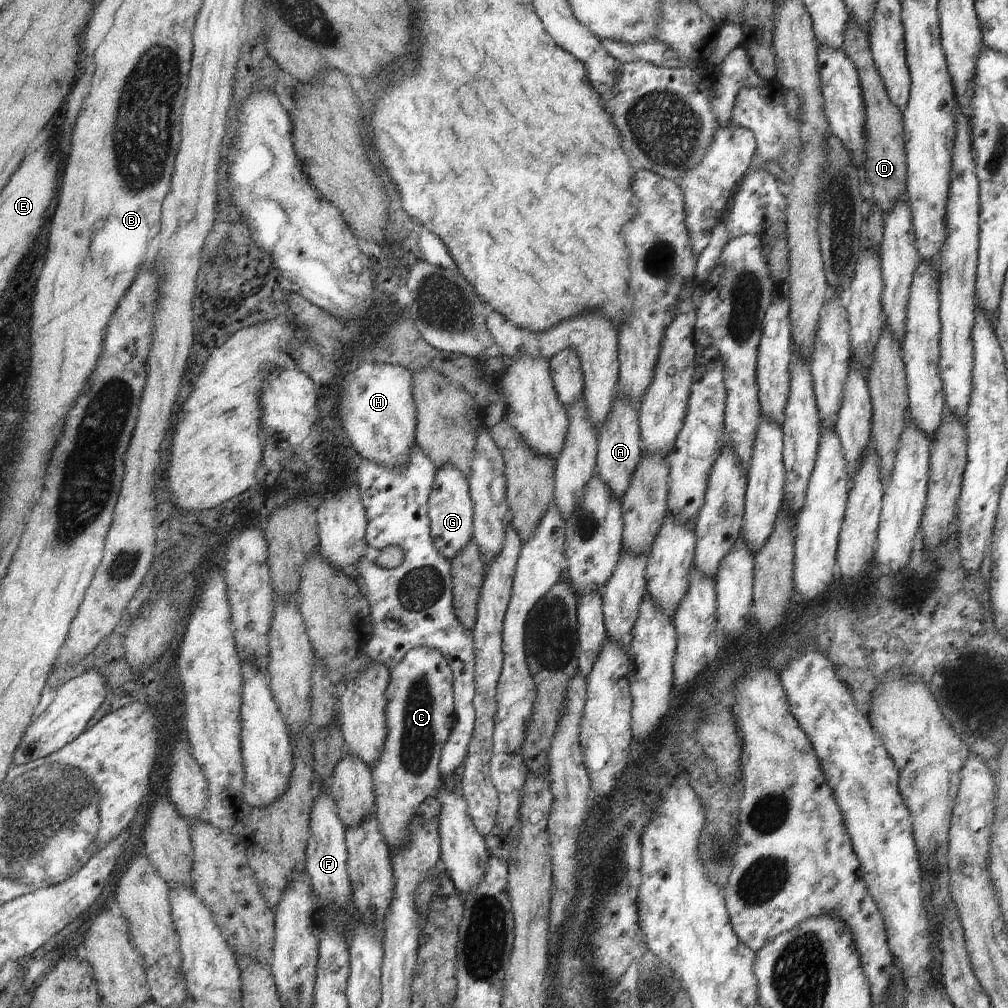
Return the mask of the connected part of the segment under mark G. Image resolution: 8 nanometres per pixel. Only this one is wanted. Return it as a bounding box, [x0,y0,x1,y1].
[429,464,474,560]

